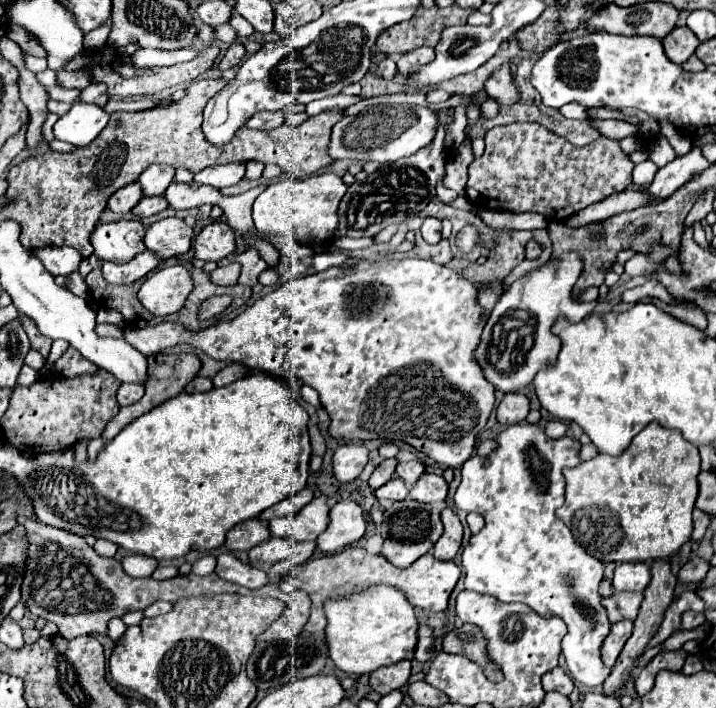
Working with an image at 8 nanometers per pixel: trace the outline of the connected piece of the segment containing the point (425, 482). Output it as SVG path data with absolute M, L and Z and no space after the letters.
M426 472L420 476L420 480L412 486L410 498L426 504L442 504L448 494L448 482L432 472Z

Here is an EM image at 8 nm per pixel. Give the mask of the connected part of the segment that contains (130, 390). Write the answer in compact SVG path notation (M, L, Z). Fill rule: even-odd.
M122 384L118 390L118 404L120 406L130 406L138 402L144 396L144 386L138 384Z

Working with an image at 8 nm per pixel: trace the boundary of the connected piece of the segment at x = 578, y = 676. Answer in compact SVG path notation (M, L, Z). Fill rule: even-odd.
M527 422L508 426L496 434L494 440L498 446L486 456L486 460L470 460L462 466L462 482L454 494L456 508L478 512L486 520L486 526L480 530L480 534L470 538L462 552L462 566L466 570L464 586L478 594L494 596L502 602L524 602L542 616L560 616L568 624L568 634L562 642L562 654L572 678L586 688L600 688L610 676L610 668L600 656L602 642L606 640L606 634L610 634L608 614L602 606L602 596L598 594L604 578L604 564L586 554L586 550L574 540L570 528L556 518L556 510L564 504L566 492L562 470L582 464L582 444L570 436L552 440L544 434L544 428Z

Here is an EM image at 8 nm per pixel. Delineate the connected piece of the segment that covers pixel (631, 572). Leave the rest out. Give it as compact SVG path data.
M646 562L616 564L614 592L644 592L650 584L650 566Z

